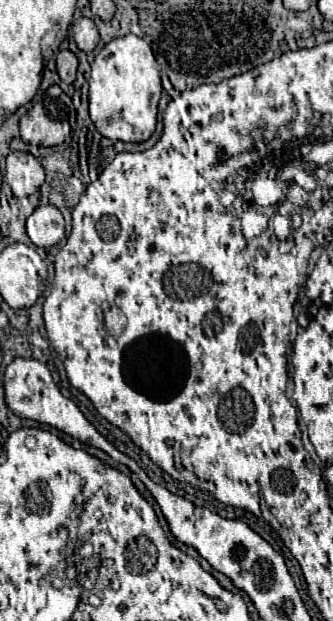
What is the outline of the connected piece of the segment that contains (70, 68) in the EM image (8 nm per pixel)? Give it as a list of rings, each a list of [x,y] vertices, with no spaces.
[[[60,51],[56,57],[56,71],[64,83],[72,83],[76,79],[76,69],[78,69],[78,59],[72,51]]]

